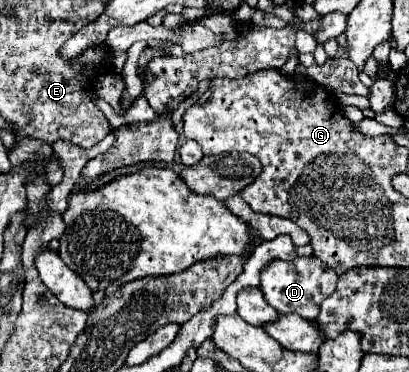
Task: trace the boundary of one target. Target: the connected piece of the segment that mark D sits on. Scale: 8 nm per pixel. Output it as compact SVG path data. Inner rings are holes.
M296 257L294 261L282 261L274 259L270 265L262 269L260 275L260 291L264 293L264 299L280 313L290 315L296 313L308 321L314 321L320 311L320 303L334 291L338 281L338 275L334 269L330 269L326 263L322 263L318 257Z

